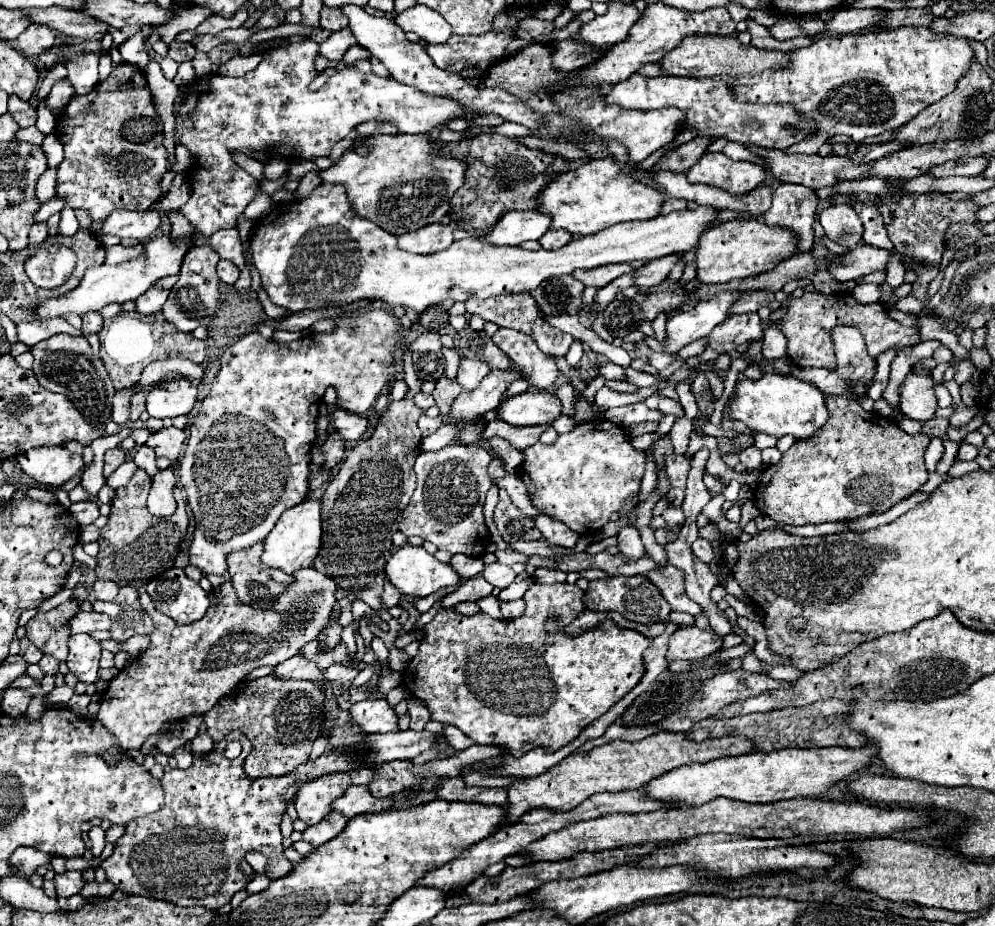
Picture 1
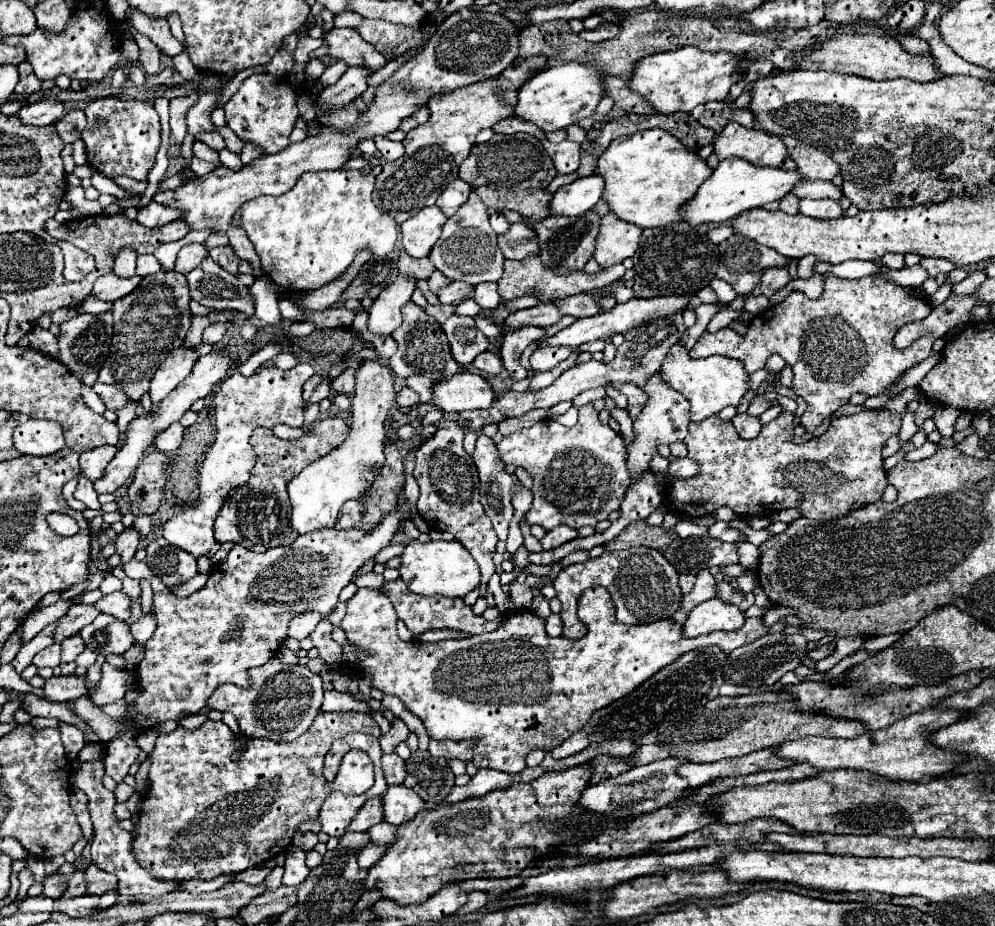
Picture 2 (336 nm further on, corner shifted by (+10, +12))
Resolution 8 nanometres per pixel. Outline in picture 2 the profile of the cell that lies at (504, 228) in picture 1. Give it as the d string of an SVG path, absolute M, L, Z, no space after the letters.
M596 174L560 186L548 204L548 212L550 216L580 216L594 208L602 196L602 188L604 180Z

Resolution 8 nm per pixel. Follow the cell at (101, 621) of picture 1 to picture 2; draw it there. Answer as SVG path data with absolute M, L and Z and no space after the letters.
M112 592L112 594L106 594L102 596L94 608L98 612L104 612L104 614L112 614L116 616L118 620L128 620L130 616L130 600L128 596L124 596L124 592Z

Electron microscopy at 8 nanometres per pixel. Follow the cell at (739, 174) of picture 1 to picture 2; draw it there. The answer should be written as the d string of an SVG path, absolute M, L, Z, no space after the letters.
M730 122L714 140L714 154L718 160L742 158L760 168L780 166L786 158L786 146L778 136L762 130L748 130L736 122Z

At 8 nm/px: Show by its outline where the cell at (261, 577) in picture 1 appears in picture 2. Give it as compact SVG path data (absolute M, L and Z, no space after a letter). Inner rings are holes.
M342 418L318 420L308 430L308 434L298 440L280 440L272 434L272 430L256 428L252 432L250 444L254 446L258 454L258 462L252 468L248 484L244 484L242 488L236 488L228 496L228 502L224 504L224 508L220 510L214 524L216 542L218 544L232 542L252 552L266 552L274 546L292 544L298 534L290 526L290 500L288 500L286 486L302 468L326 456L334 448L338 448L338 444L348 438L348 432L350 428ZM284 524L286 524L286 530L284 530Z

